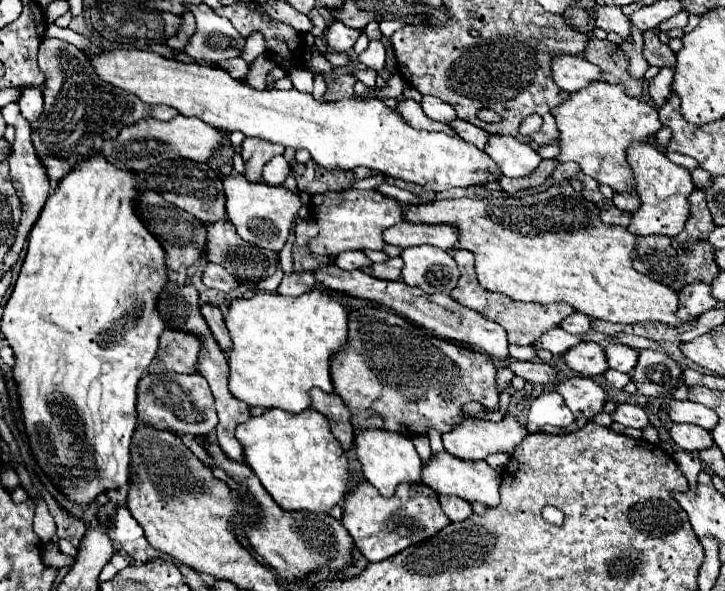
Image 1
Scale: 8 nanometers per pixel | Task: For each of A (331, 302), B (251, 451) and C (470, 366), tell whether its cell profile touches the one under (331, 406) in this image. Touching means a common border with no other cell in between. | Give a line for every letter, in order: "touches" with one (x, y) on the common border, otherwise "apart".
A: touches (319, 389)
B: touches (329, 427)
C: touches (347, 407)

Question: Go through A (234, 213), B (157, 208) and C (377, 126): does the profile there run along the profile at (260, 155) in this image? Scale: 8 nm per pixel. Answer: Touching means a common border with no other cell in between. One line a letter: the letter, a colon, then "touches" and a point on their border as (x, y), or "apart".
A: touches (249, 180)
B: apart
C: touches (266, 141)

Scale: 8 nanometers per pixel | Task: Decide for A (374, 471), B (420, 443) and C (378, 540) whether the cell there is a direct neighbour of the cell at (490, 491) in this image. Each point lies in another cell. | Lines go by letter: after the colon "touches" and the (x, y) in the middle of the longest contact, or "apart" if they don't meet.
A: touches (421, 474)
B: touches (429, 459)
C: touches (431, 487)

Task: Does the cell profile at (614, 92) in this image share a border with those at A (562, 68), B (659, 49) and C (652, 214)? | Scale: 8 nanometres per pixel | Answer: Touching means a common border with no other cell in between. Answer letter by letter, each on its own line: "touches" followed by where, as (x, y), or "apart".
A: touches (585, 87)
B: apart
C: touches (629, 163)

